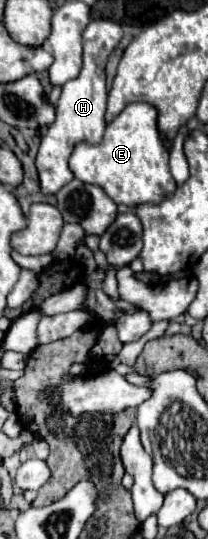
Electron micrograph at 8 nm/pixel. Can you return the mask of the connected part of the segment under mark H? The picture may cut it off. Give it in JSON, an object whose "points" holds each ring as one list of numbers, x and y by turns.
{"points":[[109,19,91,21,83,33,83,67,81,73,63,85,63,93,57,101,57,119,41,137,41,147,37,153,37,171,43,193,57,193,65,183,73,179,73,173,67,167,69,155,79,141,99,143,103,137,107,123,105,123,105,109,107,109,107,75,105,63,111,51,121,41,123,31,121,25]]}

